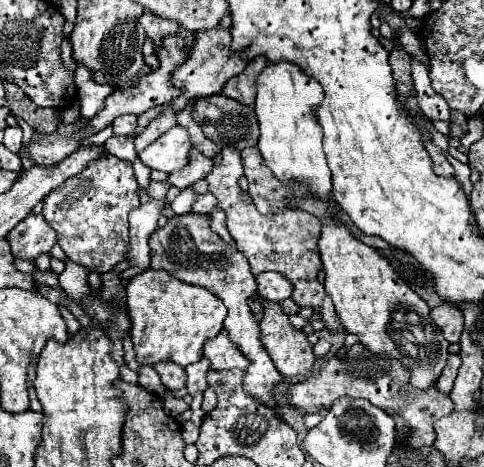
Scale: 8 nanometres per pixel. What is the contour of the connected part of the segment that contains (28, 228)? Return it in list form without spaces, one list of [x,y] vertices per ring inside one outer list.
[[[30,212],[10,230],[6,242],[10,244],[14,258],[34,262],[38,256],[50,254],[52,246],[56,246],[56,232],[50,228],[42,214]]]

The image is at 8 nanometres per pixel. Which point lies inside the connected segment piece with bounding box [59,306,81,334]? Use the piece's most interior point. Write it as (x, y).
(73, 325)

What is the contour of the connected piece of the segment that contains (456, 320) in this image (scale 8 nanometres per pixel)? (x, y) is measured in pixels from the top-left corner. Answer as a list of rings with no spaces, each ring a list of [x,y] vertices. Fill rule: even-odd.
[[[440,304],[440,306],[432,308],[430,318],[442,330],[442,334],[444,334],[444,338],[448,342],[456,344],[460,340],[460,334],[464,330],[464,318],[462,318],[462,312],[456,306],[452,306],[452,304]]]

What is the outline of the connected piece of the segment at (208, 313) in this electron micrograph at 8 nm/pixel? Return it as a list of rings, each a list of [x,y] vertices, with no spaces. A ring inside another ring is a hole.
[[[146,270],[126,286],[128,314],[132,320],[130,338],[140,364],[172,360],[182,368],[194,364],[204,354],[204,342],[218,336],[226,318],[226,306],[206,288],[198,288],[170,276],[166,270]]]

